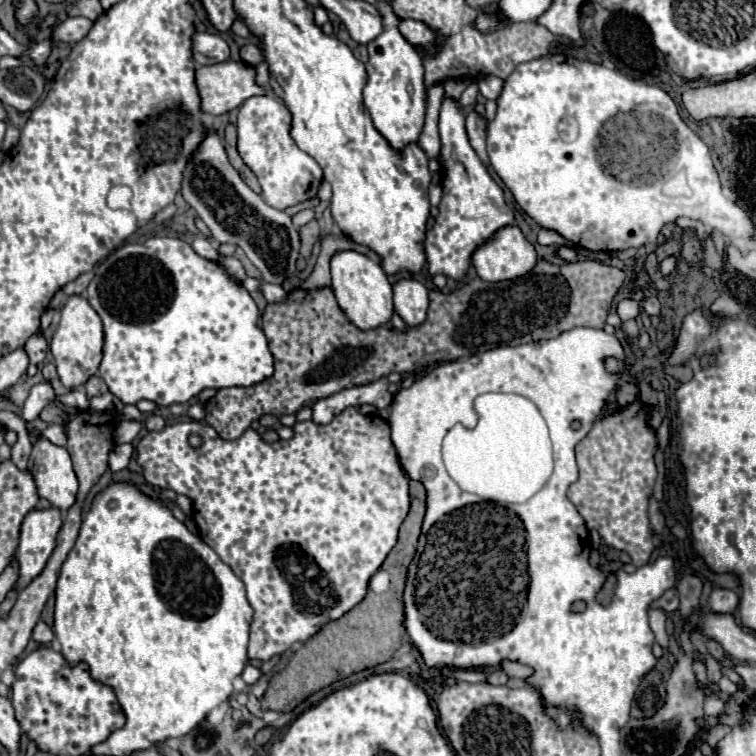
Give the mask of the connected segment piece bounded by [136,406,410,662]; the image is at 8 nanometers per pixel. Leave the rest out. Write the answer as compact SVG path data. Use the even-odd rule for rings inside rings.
M348 408L342 414L338 414L330 424L320 426L312 420L308 422L296 422L294 426L294 438L292 440L278 440L278 442L264 442L260 434L252 428L248 428L240 438L236 440L222 440L212 426L206 422L176 422L164 426L160 432L148 432L138 444L136 444L136 462L142 466L144 478L148 484L154 484L156 488L168 488L176 494L184 494L192 500L192 516L198 526L200 538L216 550L220 560L232 568L232 572L244 582L248 602L254 608L254 620L250 626L250 644L248 644L248 658L258 660L270 660L274 654L286 652L296 642L306 642L310 636L314 636L322 626L328 622L334 622L342 618L348 610L352 610L356 604L360 604L366 596L370 578L378 572L386 556L392 552L392 548L398 542L398 530L408 516L410 510L410 492L408 492L408 478L402 474L396 450L390 440L390 426L386 420L382 420L378 414L364 416L358 408ZM190 434L198 434L202 438L202 444L198 448L190 446L188 438Z

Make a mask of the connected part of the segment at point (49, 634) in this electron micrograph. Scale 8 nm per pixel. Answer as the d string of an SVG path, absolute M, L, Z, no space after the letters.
M40 620L40 622L34 626L32 640L36 640L38 644L50 644L50 642L52 642L52 638L54 638L52 628L50 628L50 626L48 626L44 620Z

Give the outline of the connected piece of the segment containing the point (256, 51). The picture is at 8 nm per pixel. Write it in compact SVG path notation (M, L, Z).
M246 44L246 46L242 46L242 48L240 48L240 56L242 56L242 60L244 60L246 64L250 64L250 66L258 66L260 62L264 62L262 50L260 50L260 46L256 46L256 44Z

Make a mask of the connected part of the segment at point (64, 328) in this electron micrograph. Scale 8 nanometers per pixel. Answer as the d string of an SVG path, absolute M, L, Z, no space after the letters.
M70 296L66 304L60 310L60 324L58 330L52 338L50 352L56 362L58 376L62 384L68 390L76 390L88 382L98 372L100 358L102 358L102 348L104 348L104 330L102 330L102 320L96 314L96 310L88 304L86 298L82 296Z

